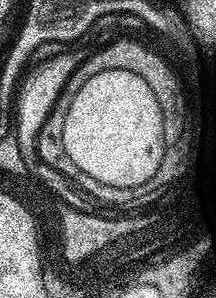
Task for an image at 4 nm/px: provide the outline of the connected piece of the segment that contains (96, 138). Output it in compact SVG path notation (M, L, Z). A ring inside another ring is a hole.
M104 70L91 76L91 80L83 83L69 98L61 133L63 148L74 164L87 172L87 176L99 180L104 186L132 190L141 187L156 173L167 151L166 143L161 140L161 119L157 98L143 76L135 76L126 70Z

